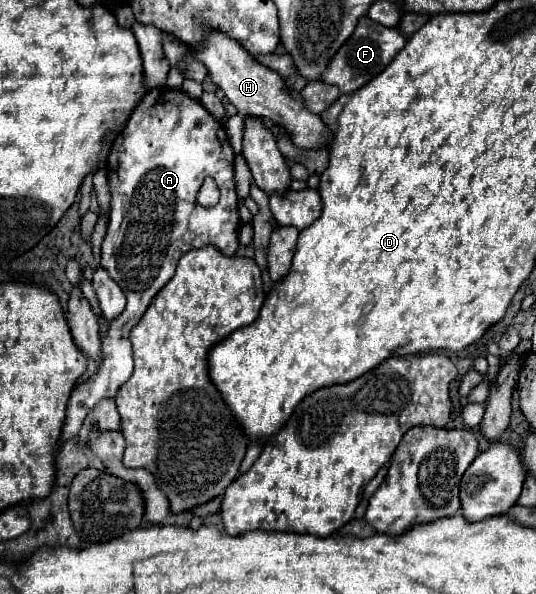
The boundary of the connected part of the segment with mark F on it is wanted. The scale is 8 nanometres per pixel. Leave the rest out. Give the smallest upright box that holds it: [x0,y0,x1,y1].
[323,17,405,93]

